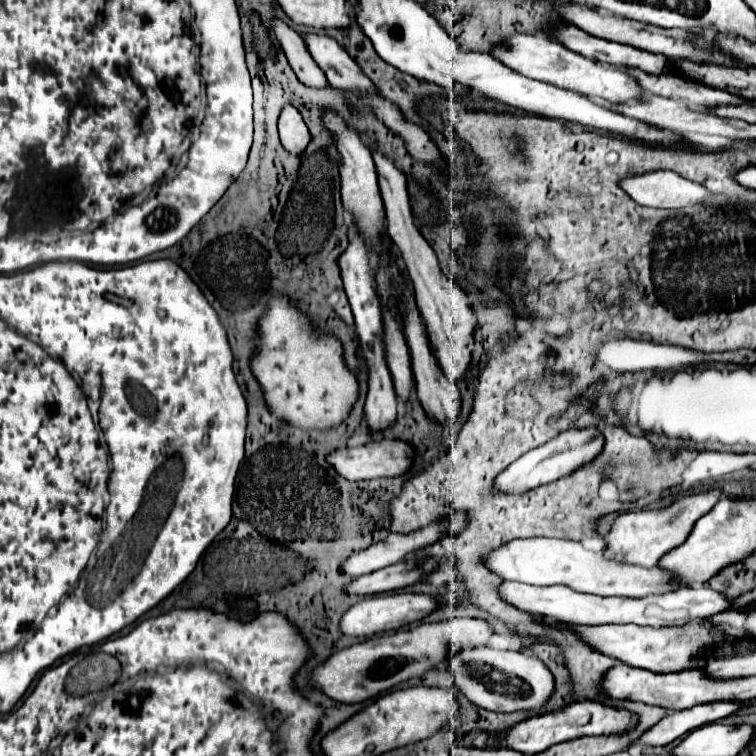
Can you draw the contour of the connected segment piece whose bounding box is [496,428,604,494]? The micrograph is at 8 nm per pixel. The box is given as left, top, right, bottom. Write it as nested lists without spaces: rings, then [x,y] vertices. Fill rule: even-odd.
[[[570,428],[570,430],[564,430],[556,438],[548,440],[546,444],[526,452],[522,458],[512,462],[496,478],[496,490],[510,492],[510,494],[522,494],[524,490],[530,490],[532,486],[556,482],[556,480],[576,472],[580,466],[592,462],[602,452],[602,446],[604,446],[604,436],[598,428]]]

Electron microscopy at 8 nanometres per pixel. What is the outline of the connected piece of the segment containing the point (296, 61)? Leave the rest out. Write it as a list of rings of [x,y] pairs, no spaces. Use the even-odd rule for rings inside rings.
[[[272,20],[272,28],[274,28],[280,48],[284,50],[298,80],[312,88],[328,88],[330,84],[328,84],[326,76],[320,70],[320,66],[314,62],[314,58],[310,56],[302,36],[298,32],[294,32],[292,28],[288,28],[282,20]]]

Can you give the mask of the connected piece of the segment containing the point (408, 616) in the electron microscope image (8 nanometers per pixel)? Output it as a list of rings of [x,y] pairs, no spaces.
[[[400,592],[400,594],[378,594],[364,598],[362,602],[354,604],[340,622],[340,628],[344,634],[350,636],[372,636],[388,630],[400,630],[412,622],[420,622],[428,614],[440,610],[442,604],[436,596],[432,594],[412,594],[412,592]]]

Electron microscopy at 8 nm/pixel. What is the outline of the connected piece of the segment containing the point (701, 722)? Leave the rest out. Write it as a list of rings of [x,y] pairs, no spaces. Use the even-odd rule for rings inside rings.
[[[708,702],[700,706],[692,706],[686,710],[678,710],[672,716],[662,718],[652,730],[640,736],[640,740],[634,742],[634,746],[664,746],[674,742],[676,738],[706,726],[720,722],[732,714],[736,714],[740,708],[744,708],[742,702]]]

